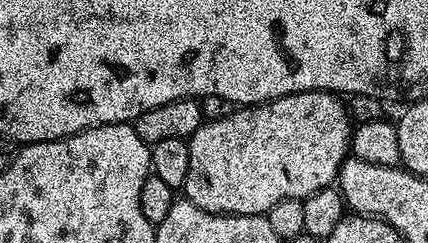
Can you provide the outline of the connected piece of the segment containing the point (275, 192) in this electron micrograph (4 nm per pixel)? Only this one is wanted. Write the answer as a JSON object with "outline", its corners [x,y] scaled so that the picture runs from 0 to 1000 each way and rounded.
{"outline":[[[692,379],[619,428],[556,440],[509,494],[479,494],[437,588],[442,663],[430,819],[486,872],[528,889],[607,889],[626,881],[643,831],[706,827],[736,798],[736,782],[755,782],[785,745],[797,671],[820,626],[820,498],[808,416],[794,391]]]}

